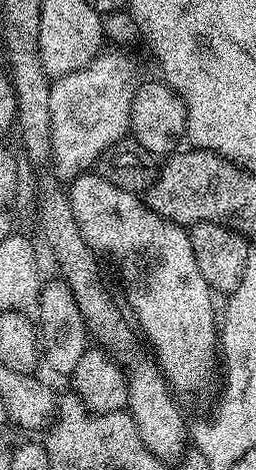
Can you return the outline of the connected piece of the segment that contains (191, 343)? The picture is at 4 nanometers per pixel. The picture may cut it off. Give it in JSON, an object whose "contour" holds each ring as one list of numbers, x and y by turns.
{"contour":[[96,173,80,174,70,184,69,198,73,217,77,217,77,225,81,228,81,237,85,237,92,251,100,256,111,255,112,261,119,266,123,291,131,306,130,314,133,319,135,314,134,322,142,338,151,342,153,358,167,382,176,392,184,391,187,395,201,390,214,375,216,378,221,363,221,331,217,326,217,307,215,311,215,303,211,300,213,292,205,277,201,277,201,269,197,269,197,257,193,257,188,228,171,223,152,211,138,194,118,188]]}

